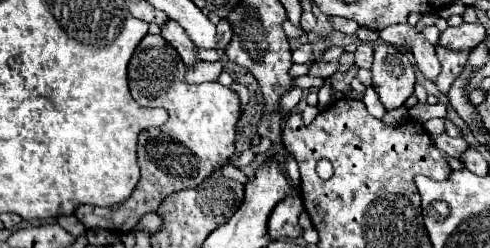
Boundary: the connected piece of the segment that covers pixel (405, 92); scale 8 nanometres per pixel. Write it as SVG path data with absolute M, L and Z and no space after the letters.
M378 44L374 48L372 86L386 110L404 106L404 102L414 92L414 66L410 58L388 44Z

